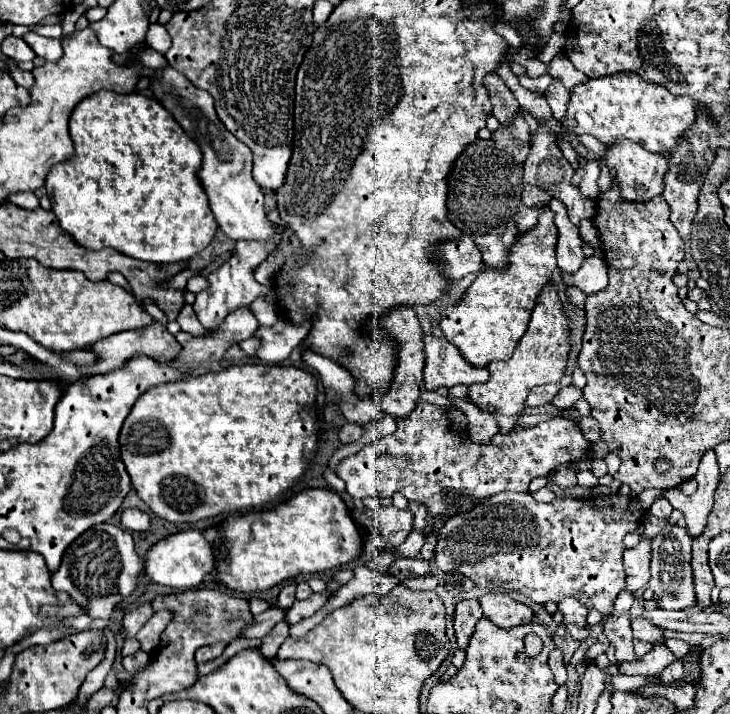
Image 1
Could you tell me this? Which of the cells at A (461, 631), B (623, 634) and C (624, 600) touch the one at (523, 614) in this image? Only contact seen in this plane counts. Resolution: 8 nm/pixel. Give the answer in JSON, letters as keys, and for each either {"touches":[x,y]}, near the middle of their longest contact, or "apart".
{"A":{"touches":[480,606]},"B":"apart","C":"apart"}

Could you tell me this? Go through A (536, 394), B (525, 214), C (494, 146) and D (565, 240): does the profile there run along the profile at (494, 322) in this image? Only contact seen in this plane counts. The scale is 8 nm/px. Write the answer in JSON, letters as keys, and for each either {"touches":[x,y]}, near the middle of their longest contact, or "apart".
{"A":"apart","B":{"touches":[534,225]},"C":{"touches":[507,258]},"D":{"touches":[556,234]}}

